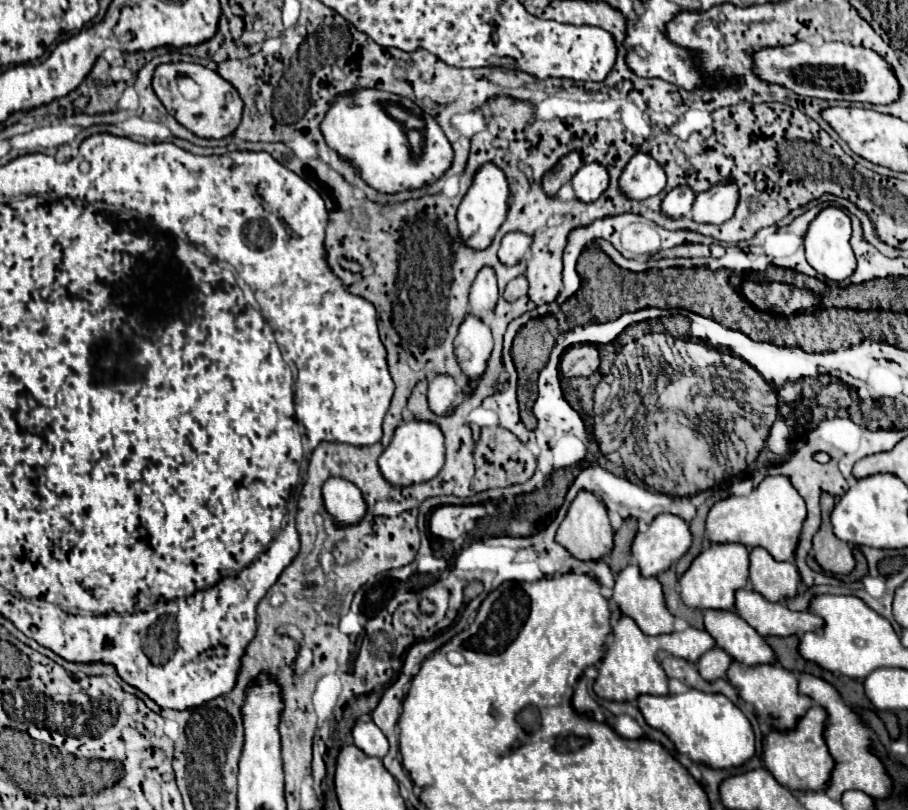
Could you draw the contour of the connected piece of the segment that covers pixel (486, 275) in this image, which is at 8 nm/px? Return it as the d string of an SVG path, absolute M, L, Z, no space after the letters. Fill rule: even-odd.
M482 268L472 284L470 290L470 312L484 320L498 302L498 288L496 288L496 274L492 268Z

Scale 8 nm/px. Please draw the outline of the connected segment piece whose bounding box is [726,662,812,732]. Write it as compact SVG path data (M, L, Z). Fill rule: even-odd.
M732 662L732 666L726 672L728 682L740 692L740 698L752 704L760 718L764 718L774 730L786 732L796 728L800 716L812 706L812 700L808 696L798 694L798 682L792 672L784 670L780 664L762 664L752 668L742 668L738 662Z

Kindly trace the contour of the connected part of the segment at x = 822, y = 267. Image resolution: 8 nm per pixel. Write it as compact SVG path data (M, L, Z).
M826 208L826 210L822 210L816 216L816 220L810 224L808 234L804 238L808 264L816 272L826 276L828 280L842 282L842 280L850 278L854 274L854 270L856 270L856 258L854 258L854 252L852 252L852 246L850 246L850 234L852 234L850 218L846 216L844 210L840 210L840 208Z

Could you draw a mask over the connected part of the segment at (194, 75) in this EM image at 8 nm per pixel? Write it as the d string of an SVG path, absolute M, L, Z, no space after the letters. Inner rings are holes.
M170 62L160 64L154 72L152 80L156 96L166 106L168 114L176 118L184 128L194 132L200 138L226 138L234 134L242 118L242 100L232 84L228 84L220 74L200 66L186 62Z

